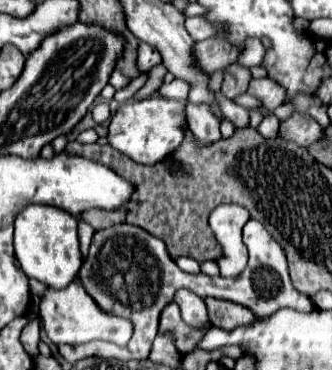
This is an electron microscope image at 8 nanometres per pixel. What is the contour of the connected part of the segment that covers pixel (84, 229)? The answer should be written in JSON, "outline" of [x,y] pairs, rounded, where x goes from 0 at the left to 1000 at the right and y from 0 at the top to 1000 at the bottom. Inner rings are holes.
{"outline":[[[238,592],[235,597],[235,632],[241,649],[241,678],[247,684],[250,703],[259,700],[268,681],[268,668],[277,651],[277,641],[286,622],[253,595]]]}

